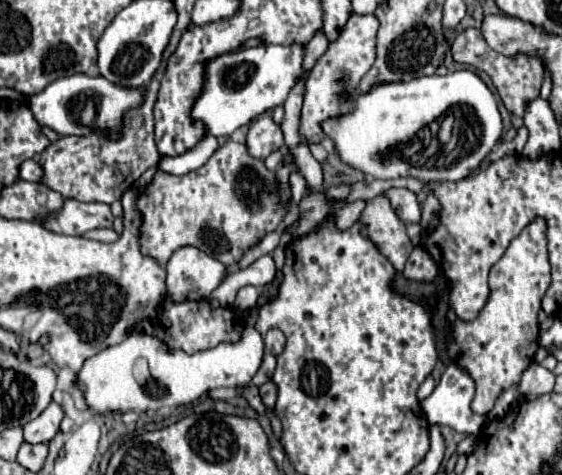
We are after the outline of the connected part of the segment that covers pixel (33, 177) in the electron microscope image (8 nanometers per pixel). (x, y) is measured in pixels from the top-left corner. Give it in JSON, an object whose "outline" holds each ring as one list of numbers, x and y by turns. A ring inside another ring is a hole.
{"outline":[[26,160,22,166,20,166,20,178,22,180,28,180,28,182,40,182,44,176,40,164,36,160]]}

